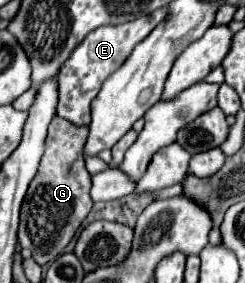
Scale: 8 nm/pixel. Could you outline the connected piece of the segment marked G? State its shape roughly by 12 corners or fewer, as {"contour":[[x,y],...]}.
{"contour":[[51,120],[19,246],[45,266],[93,202],[87,128]]}

